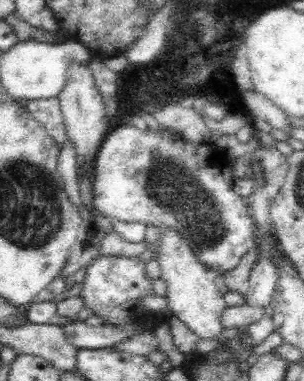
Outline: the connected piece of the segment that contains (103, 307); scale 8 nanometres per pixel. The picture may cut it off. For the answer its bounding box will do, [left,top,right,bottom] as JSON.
[77,255,162,359]

